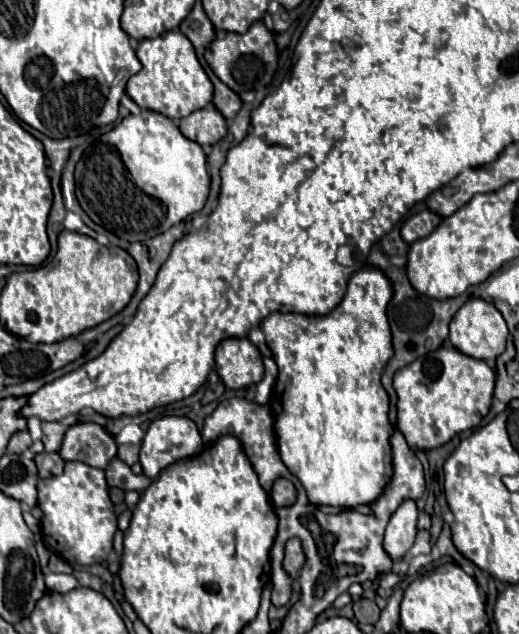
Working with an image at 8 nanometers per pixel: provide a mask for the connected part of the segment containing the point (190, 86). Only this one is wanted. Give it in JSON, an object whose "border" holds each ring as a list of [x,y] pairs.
{"border":[[[179,29],[166,32],[159,38],[141,40],[137,48],[137,58],[143,64],[143,68],[141,72],[129,78],[127,94],[135,100],[139,108],[155,110],[171,120],[179,120],[195,110],[205,108],[211,102],[213,84],[201,68],[193,44]]]}

